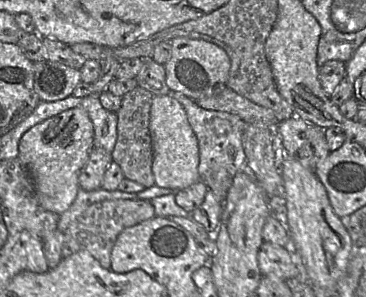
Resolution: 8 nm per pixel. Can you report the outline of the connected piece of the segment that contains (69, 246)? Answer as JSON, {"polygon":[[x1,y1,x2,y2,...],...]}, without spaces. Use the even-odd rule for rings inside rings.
{"polygon":[[116,199,105,200,90,205,63,232,62,255,68,257,79,251,87,251,105,269,111,269,111,251,118,235,126,228,155,217,153,205,148,200]]}

